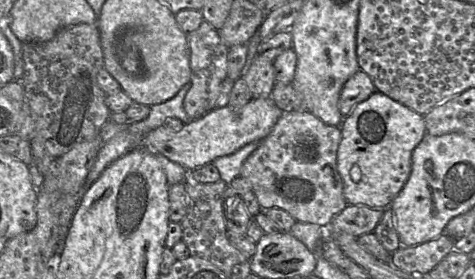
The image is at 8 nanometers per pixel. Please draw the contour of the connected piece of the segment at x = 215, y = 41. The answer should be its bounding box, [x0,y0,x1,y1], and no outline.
[183,20,228,119]

